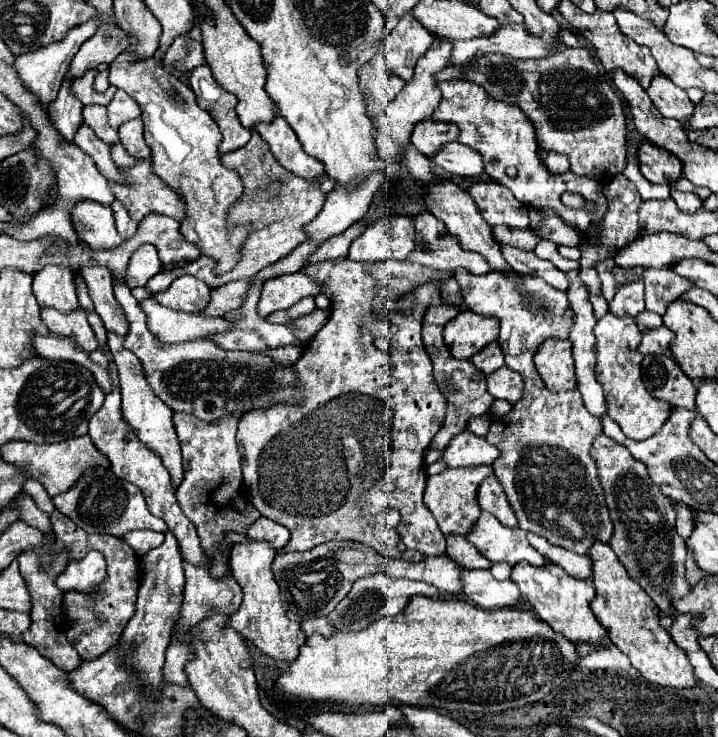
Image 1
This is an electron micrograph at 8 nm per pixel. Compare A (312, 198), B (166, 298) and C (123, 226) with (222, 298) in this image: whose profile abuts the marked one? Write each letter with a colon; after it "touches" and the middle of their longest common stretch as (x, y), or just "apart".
A: touches (230, 281)
B: touches (207, 302)
C: apart

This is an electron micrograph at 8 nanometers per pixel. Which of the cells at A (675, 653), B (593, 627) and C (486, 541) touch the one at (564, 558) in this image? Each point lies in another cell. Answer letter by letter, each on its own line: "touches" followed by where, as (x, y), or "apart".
A: touches (591, 565)
B: touches (567, 572)
C: touches (535, 548)

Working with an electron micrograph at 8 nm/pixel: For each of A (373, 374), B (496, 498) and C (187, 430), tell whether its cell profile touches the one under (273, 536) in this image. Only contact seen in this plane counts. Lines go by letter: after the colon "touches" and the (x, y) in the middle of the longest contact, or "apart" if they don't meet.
A: touches (281, 525)
B: apart
C: touches (251, 524)

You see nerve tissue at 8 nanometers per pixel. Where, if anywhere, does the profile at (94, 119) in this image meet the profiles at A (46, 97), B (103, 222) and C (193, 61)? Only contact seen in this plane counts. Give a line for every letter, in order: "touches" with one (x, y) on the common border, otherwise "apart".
A: apart
B: apart
C: apart

